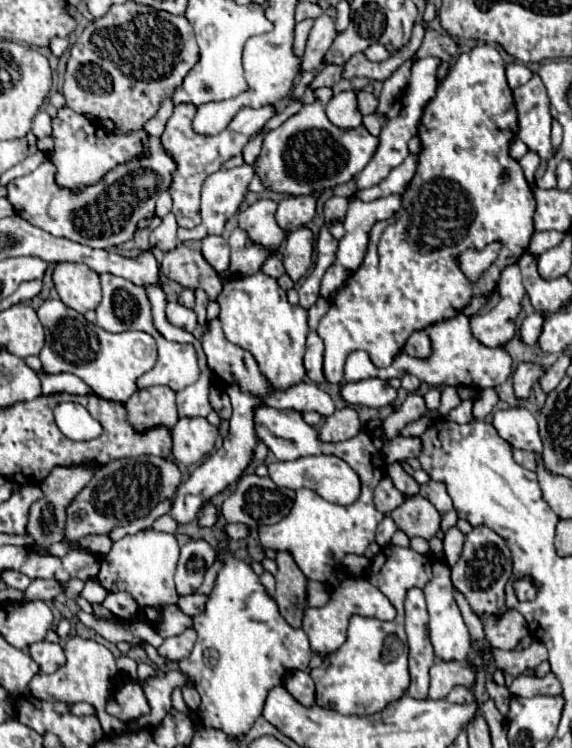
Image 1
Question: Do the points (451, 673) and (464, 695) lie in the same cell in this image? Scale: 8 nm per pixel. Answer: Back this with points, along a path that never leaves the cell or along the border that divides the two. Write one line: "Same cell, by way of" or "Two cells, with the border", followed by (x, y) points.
Two cells, with the border (446, 698), (446, 695), (448, 695), (448, 693), (454, 687), (464, 686), (470, 688)

